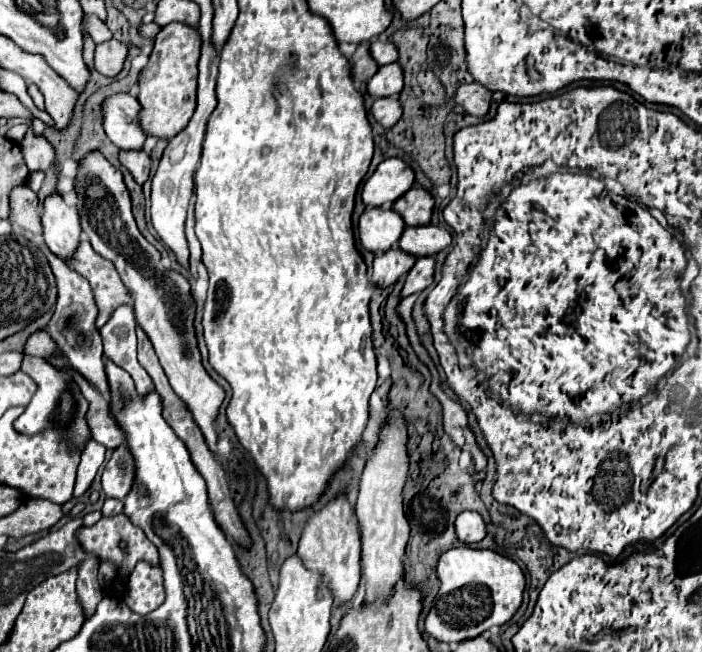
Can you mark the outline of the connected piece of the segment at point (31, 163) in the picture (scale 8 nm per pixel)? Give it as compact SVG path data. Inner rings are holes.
M29 128L25 142L21 146L23 146L23 152L25 152L27 168L31 172L47 170L55 160L55 150L51 148L51 144L43 136L35 136L33 128Z

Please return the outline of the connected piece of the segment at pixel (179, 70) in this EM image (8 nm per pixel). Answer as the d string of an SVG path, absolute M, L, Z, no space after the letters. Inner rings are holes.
M167 24L155 38L155 48L139 78L139 122L149 136L173 138L191 120L197 104L197 62L201 36L187 24Z

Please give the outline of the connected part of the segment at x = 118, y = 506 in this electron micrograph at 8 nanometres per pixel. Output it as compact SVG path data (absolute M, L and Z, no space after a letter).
M107 498L105 500L105 506L103 506L103 516L117 516L123 512L123 502L121 500L113 500L113 498Z

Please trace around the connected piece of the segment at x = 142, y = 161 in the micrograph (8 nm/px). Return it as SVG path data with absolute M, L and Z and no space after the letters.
M121 152L119 162L131 172L133 180L139 186L145 184L145 180L149 178L149 168L151 168L151 158L147 152Z

